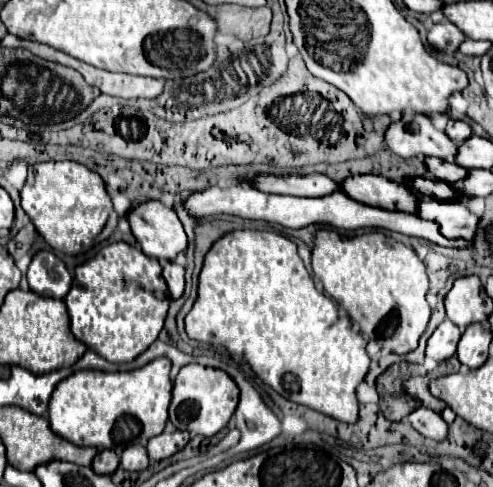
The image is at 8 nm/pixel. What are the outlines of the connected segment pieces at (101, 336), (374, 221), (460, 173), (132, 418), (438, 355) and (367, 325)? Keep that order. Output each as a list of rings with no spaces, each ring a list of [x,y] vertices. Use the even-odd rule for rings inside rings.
[[[109,243],[95,257],[75,267],[73,285],[65,297],[65,303],[71,319],[71,333],[89,349],[95,349],[99,355],[103,355],[107,361],[125,363],[135,359],[157,339],[165,325],[171,295],[157,259],[147,257],[139,247],[127,243]]]
[[[233,185],[227,189],[209,187],[203,193],[193,193],[187,199],[185,207],[197,219],[217,217],[217,215],[225,213],[225,215],[235,215],[235,217],[253,219],[253,221],[279,223],[279,225],[291,227],[291,229],[301,229],[301,227],[307,227],[311,223],[327,223],[327,225],[341,227],[341,229],[389,229],[389,231],[397,231],[403,235],[429,239],[437,245],[443,245],[443,247],[467,247],[469,245],[469,241],[463,241],[463,239],[455,239],[455,241],[445,239],[439,233],[439,227],[431,221],[423,221],[411,213],[387,211],[387,209],[363,205],[363,203],[357,203],[357,201],[345,197],[343,193],[329,193],[327,197],[287,197],[287,195],[267,195],[267,193],[243,187],[243,185]]]
[[[429,157],[423,161],[425,167],[427,167],[427,173],[439,181],[445,181],[449,185],[457,185],[465,175],[467,171],[455,163],[449,163],[449,161],[443,161],[443,159],[435,159],[435,157]]]
[[[155,359],[141,369],[125,373],[77,371],[63,379],[49,401],[51,429],[63,439],[81,447],[113,449],[129,443],[147,445],[147,441],[165,429],[171,401],[171,361]]]
[[[445,319],[435,331],[433,335],[429,337],[427,341],[427,357],[435,359],[435,361],[445,361],[449,359],[455,349],[457,349],[457,343],[459,343],[459,337],[461,337],[461,331],[455,323],[451,323],[449,319]]]
[[[319,229],[313,245],[313,273],[323,283],[323,289],[349,313],[351,321],[359,325],[359,331],[363,335],[379,341],[383,347],[397,355],[409,353],[417,347],[417,341],[429,323],[431,309],[429,303],[425,301],[425,295],[429,291],[427,271],[423,261],[411,247],[393,241],[383,231],[341,237],[333,229]]]

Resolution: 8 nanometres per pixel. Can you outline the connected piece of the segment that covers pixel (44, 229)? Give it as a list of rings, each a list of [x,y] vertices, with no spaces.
[[[47,161],[29,167],[29,177],[21,189],[21,207],[31,217],[37,233],[65,255],[87,253],[97,241],[113,235],[119,215],[99,173],[73,161]]]

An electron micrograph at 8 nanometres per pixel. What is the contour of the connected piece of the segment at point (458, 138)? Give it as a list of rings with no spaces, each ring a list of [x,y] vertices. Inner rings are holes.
[[[449,119],[447,121],[447,127],[445,127],[445,133],[451,137],[451,141],[461,143],[461,141],[465,141],[471,135],[471,127],[467,123],[463,123],[463,121]]]

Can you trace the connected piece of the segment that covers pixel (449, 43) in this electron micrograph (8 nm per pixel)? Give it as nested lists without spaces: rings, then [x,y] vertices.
[[[443,19],[441,23],[433,25],[433,29],[427,33],[427,41],[431,47],[443,51],[443,53],[453,53],[459,49],[459,45],[463,43],[465,35],[447,19]]]

